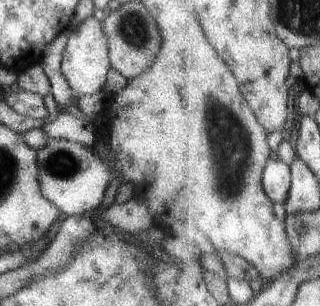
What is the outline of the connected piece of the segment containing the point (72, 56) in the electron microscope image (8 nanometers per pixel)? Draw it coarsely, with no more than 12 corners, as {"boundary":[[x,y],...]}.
{"boundary":[[85,18],[65,40],[59,72],[74,95],[104,86],[107,40]]}

